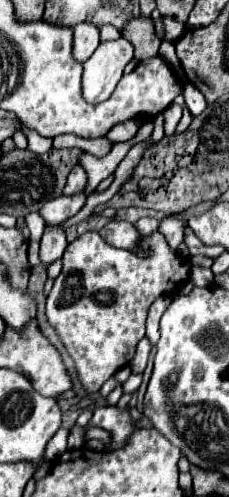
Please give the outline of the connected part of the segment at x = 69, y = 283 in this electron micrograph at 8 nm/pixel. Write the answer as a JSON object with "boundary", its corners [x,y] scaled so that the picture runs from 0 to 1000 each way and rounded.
{"boundary":[[[380,465],[371,473],[354,473],[354,477],[336,477],[328,485],[310,485],[301,493],[293,493],[293,501],[284,501],[284,509],[275,509],[275,541],[266,541],[266,549],[258,549],[258,557],[231,565],[231,581],[223,581],[223,590],[205,594],[205,618],[197,618],[197,634],[205,634],[205,646],[214,646],[214,654],[240,662],[240,670],[258,674],[258,682],[275,686],[275,694],[284,694],[284,702],[293,702],[293,710],[310,714],[310,722],[328,726],[328,742],[336,742],[336,759],[345,759],[345,767],[354,767],[354,775],[362,775],[362,783],[380,787],[380,791],[424,791],[432,783],[441,783],[441,775],[511,746],[511,742],[528,742],[528,738],[546,738],[546,734],[563,734],[563,726],[581,722],[581,714],[590,714],[590,698],[598,698],[598,690],[633,678],[633,642],[642,642],[642,630],[651,630],[651,618],[668,614],[668,606],[686,602],[686,598],[703,598],[703,594],[747,594],[747,590],[773,590],[782,581],[790,581],[790,573],[808,573],[817,565],[825,565],[825,553],[834,553],[834,545],[843,545],[843,537],[921,537],[921,529],[930,529],[930,521],[921,517],[886,517],[886,513],[860,513],[860,517],[799,517],[790,509],[773,509],[773,505],[755,505],[738,493],[729,493],[729,485],[721,485],[721,477],[703,473],[703,469],[659,469],[659,473],[642,473],[642,477],[624,477],[616,481],[616,489],[607,489],[607,497],[616,497],[616,505],[633,505],[642,513],[633,517],[607,517],[590,505],[555,505],[555,501],[502,501],[502,497],[485,497],[485,493],[467,493],[450,481],[441,481],[441,473],[432,469],[415,469],[415,465]]]}

